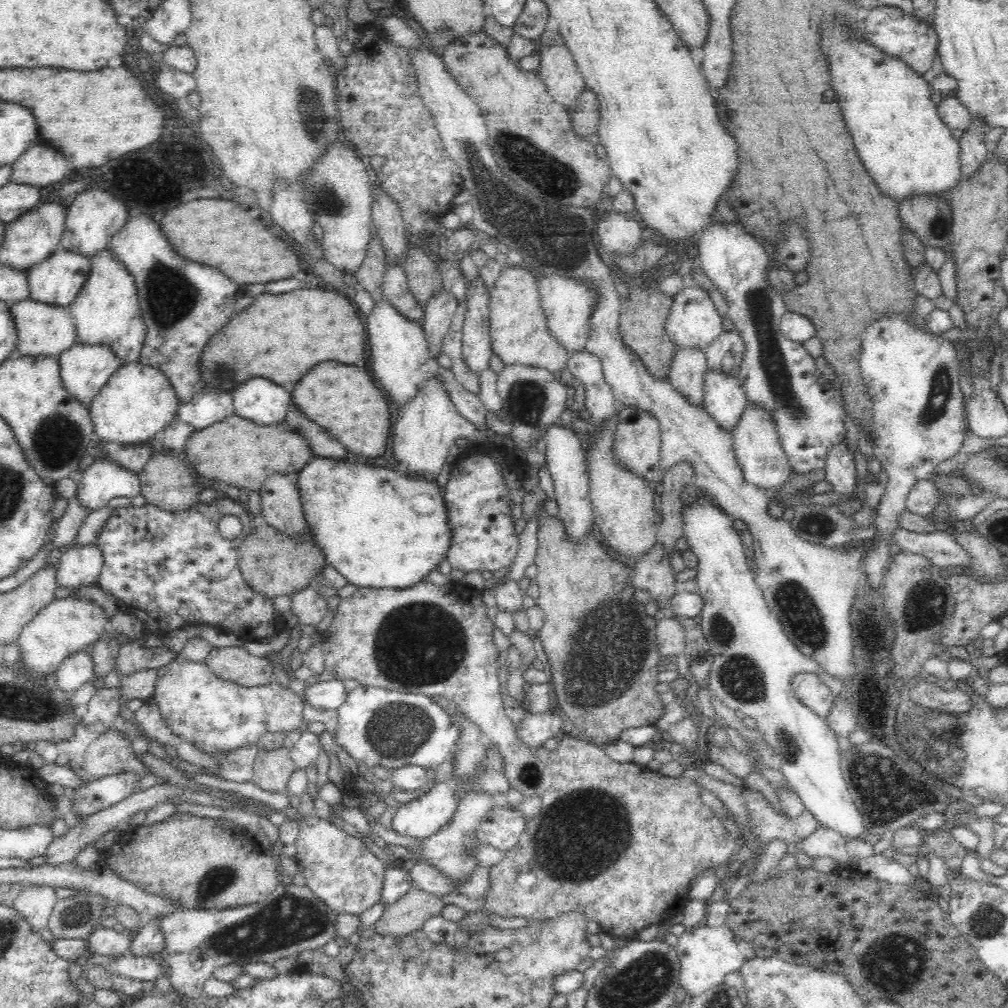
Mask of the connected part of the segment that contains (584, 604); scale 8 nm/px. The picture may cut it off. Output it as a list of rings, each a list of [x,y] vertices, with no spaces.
[[[538,507],[538,518],[540,519],[540,528],[538,528],[538,549],[536,552],[535,564],[538,566],[537,586],[539,588],[539,596],[536,599],[537,606],[545,612],[543,627],[538,631],[538,636],[542,641],[546,656],[552,667],[551,690],[552,695],[557,698],[557,709],[564,715],[567,721],[572,722],[575,732],[584,739],[594,741],[601,746],[613,743],[619,738],[619,734],[626,728],[634,728],[637,726],[648,726],[655,724],[659,718],[664,716],[664,704],[660,699],[660,693],[656,691],[658,684],[658,665],[662,661],[660,652],[658,651],[658,643],[656,640],[656,624],[657,617],[649,616],[646,613],[645,605],[640,604],[634,599],[635,589],[631,586],[631,574],[634,568],[625,566],[623,561],[616,559],[612,552],[609,552],[605,546],[597,540],[591,533],[582,538],[580,542],[571,542],[571,538],[567,536],[566,530],[562,525],[561,519],[556,516],[550,516],[544,510],[544,507]]]

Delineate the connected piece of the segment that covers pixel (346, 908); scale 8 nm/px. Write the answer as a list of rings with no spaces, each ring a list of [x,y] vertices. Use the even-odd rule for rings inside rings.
[[[290,806],[281,812],[286,816],[286,821],[298,820],[295,857],[305,876],[305,885],[339,913],[360,915],[378,903],[384,886],[386,861],[369,851],[362,839],[346,833],[327,819],[309,813],[300,820],[296,810]]]

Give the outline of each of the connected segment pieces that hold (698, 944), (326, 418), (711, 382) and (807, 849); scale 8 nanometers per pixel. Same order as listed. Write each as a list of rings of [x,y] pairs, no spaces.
[[[703,923],[679,936],[675,949],[681,960],[680,986],[688,995],[704,995],[710,989],[724,983],[726,974],[740,970],[746,958],[734,941],[735,935],[727,924],[710,926]]]
[[[334,360],[316,364],[294,386],[291,400],[298,404],[310,420],[324,426],[344,448],[364,456],[382,456],[390,434],[390,406],[384,392],[374,384],[374,378],[366,368],[338,364]]]
[[[707,369],[703,385],[702,406],[721,427],[731,432],[747,403],[738,377],[724,371]]]
[[[818,825],[818,828],[803,838],[799,843],[799,848],[808,856],[827,856],[838,860],[840,868],[846,868],[850,864],[850,856],[846,848],[847,839],[839,832],[831,828]]]

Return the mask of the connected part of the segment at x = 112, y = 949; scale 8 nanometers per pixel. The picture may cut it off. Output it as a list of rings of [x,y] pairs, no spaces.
[[[98,926],[88,936],[87,954],[100,954],[104,956],[115,956],[127,954],[133,933],[116,928]]]

